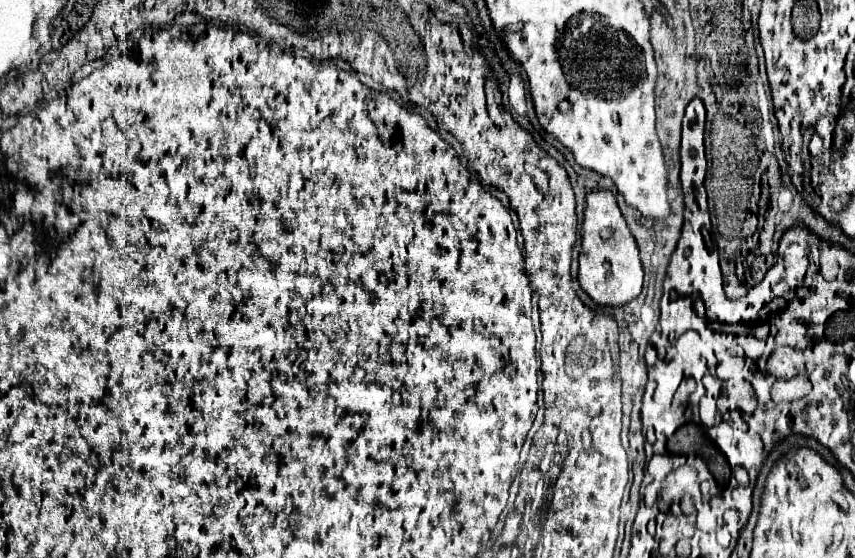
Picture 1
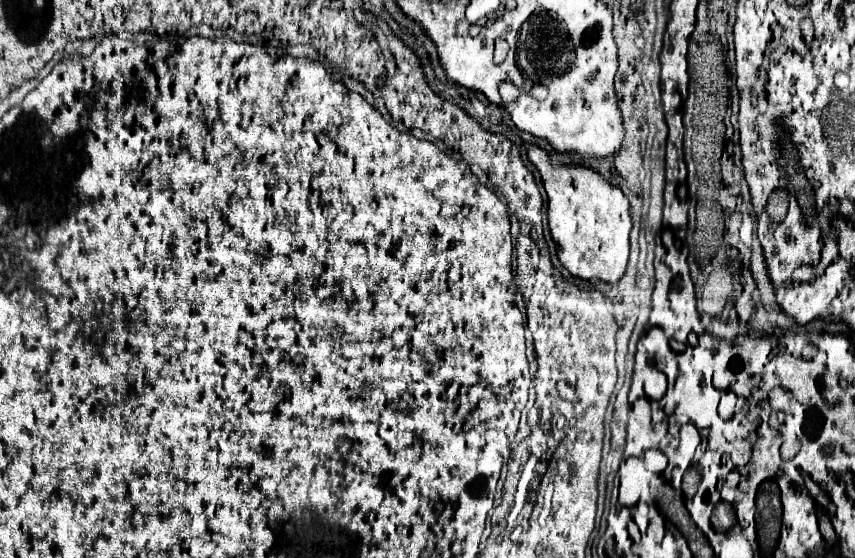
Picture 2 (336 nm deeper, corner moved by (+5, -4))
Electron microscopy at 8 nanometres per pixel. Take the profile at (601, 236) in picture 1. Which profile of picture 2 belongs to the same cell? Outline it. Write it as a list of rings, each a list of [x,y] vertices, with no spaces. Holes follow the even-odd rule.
[[[532,148],[528,158],[538,168],[548,194],[548,222],[562,266],[576,278],[620,282],[628,264],[632,232],[632,212],[626,194],[590,168],[552,164],[540,148]]]

